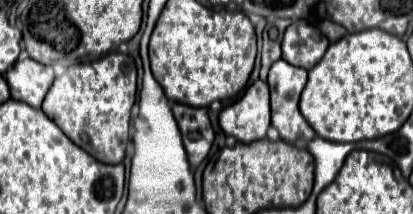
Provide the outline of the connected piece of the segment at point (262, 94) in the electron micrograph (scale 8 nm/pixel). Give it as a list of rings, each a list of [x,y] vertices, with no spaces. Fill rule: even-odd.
[[[256,80],[242,98],[230,104],[220,114],[220,128],[224,134],[240,142],[254,142],[266,138],[270,126],[270,92],[268,84]]]

